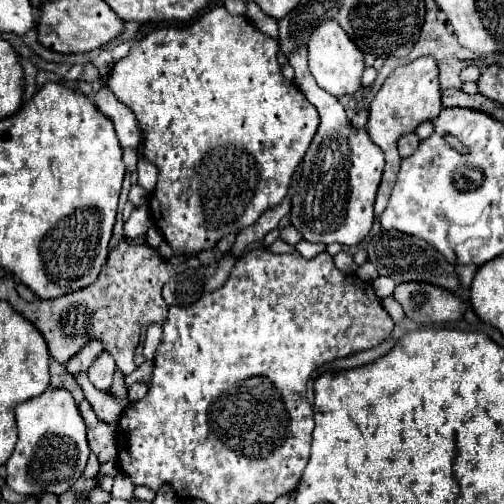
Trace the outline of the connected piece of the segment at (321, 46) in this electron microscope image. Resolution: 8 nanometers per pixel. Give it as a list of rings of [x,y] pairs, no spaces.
[[[323,20],[317,28],[313,28],[311,38],[307,42],[307,50],[309,50],[309,72],[323,90],[327,90],[333,96],[341,96],[353,94],[355,90],[361,88],[361,74],[365,68],[363,54],[351,42],[351,38],[345,34],[337,20]]]

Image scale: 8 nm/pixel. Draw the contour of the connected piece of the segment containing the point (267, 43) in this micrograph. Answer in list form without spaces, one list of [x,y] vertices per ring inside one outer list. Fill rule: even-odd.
[[[215,6],[209,12],[205,12],[203,16],[199,16],[193,24],[185,26],[185,28],[175,28],[175,26],[163,26],[163,28],[155,28],[151,30],[147,36],[143,36],[141,40],[137,40],[129,54],[121,60],[115,62],[111,76],[109,76],[109,88],[111,92],[123,102],[127,104],[133,114],[137,116],[139,128],[145,134],[145,144],[143,144],[143,156],[153,162],[159,170],[159,178],[155,184],[155,190],[151,194],[151,202],[149,208],[153,212],[153,222],[155,226],[163,232],[165,240],[169,242],[169,246],[173,248],[175,254],[199,254],[203,250],[211,250],[225,234],[229,232],[241,232],[243,228],[249,228],[257,222],[257,218],[269,210],[275,208],[287,194],[291,176],[297,168],[297,164],[301,162],[301,158],[305,156],[305,150],[309,148],[309,142],[313,142],[313,134],[317,132],[319,126],[319,118],[317,118],[317,108],[301,94],[301,90],[289,82],[283,74],[281,68],[277,64],[277,42],[265,34],[261,34],[257,28],[253,28],[251,24],[247,24],[247,20],[243,16],[231,16],[223,6]]]

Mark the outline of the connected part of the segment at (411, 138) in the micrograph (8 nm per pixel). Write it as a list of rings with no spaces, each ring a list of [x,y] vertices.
[[[411,132],[411,134],[401,136],[401,138],[399,138],[399,142],[397,142],[397,148],[399,148],[401,158],[407,158],[409,154],[413,154],[413,152],[415,152],[415,148],[417,148],[417,144],[419,144],[419,138],[417,138],[413,132]]]

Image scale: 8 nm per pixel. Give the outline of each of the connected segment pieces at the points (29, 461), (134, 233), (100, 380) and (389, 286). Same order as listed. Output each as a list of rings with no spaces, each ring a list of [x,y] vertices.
[[[49,386],[41,396],[21,402],[15,408],[17,428],[19,428],[19,440],[17,448],[13,450],[11,458],[7,460],[7,486],[23,496],[39,496],[39,494],[63,494],[67,492],[73,482],[83,474],[83,468],[87,464],[87,458],[91,454],[85,438],[85,422],[79,414],[79,408],[73,400],[73,396],[65,388],[53,388]]]
[[[139,206],[139,208],[133,210],[133,214],[129,216],[129,220],[125,222],[125,236],[129,236],[129,238],[145,236],[149,228],[151,228],[149,208],[147,206]]]
[[[101,352],[101,354],[93,360],[93,366],[89,366],[87,376],[89,376],[89,380],[91,380],[91,384],[93,384],[95,388],[99,388],[99,390],[109,390],[111,380],[113,380],[113,370],[115,370],[113,356]]]
[[[379,276],[379,278],[373,282],[373,288],[375,288],[375,294],[377,294],[377,296],[383,300],[383,298],[387,298],[387,296],[391,296],[391,294],[393,294],[395,282],[391,282],[389,278]]]

